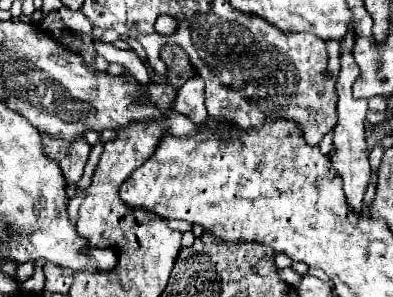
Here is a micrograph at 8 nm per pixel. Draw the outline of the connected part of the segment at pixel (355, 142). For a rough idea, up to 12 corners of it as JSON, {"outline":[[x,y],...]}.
{"outline":[[353,31],[341,41],[335,147],[349,205],[361,213],[371,175],[365,143],[367,99],[359,77]]}

